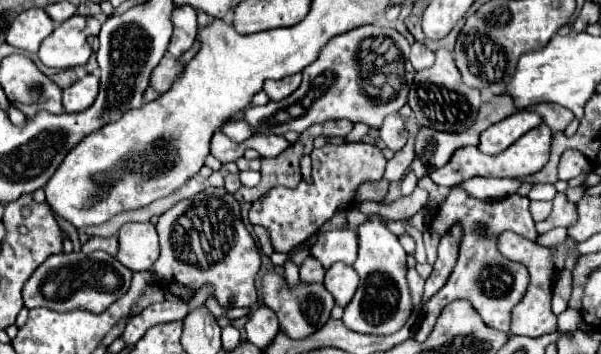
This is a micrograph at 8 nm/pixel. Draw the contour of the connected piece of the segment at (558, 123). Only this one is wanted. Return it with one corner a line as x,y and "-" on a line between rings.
530,105
530,111
538,111
538,115
552,129
552,133
564,131
574,119
574,113
570,113
570,109
562,109
560,105

